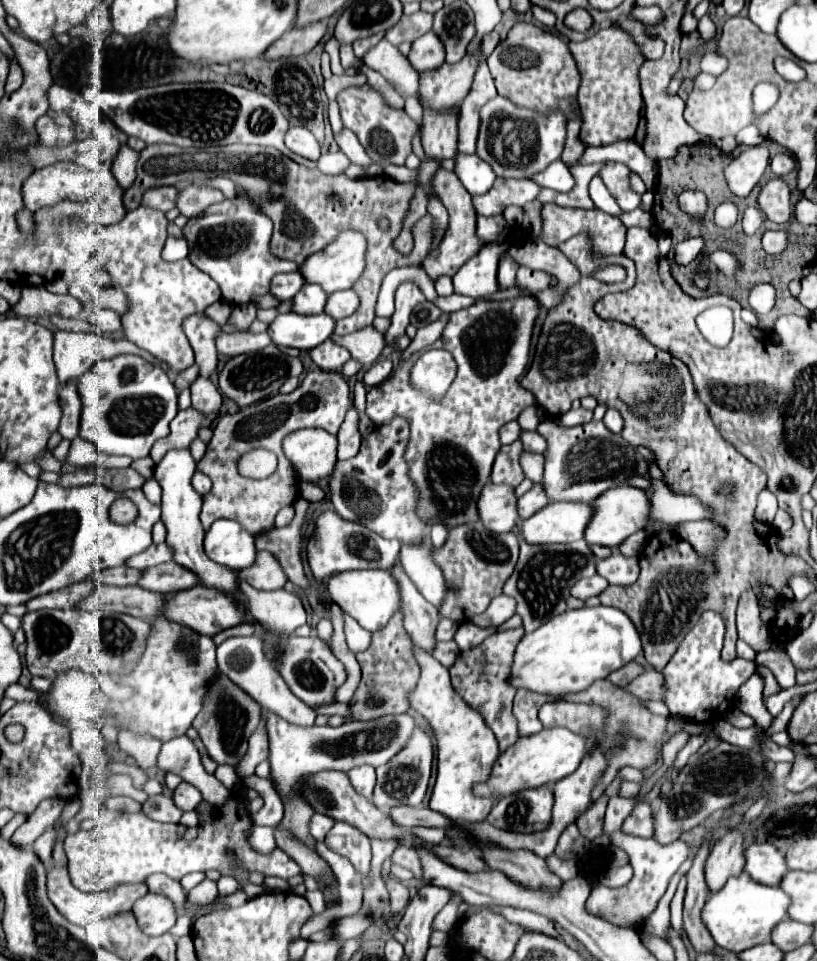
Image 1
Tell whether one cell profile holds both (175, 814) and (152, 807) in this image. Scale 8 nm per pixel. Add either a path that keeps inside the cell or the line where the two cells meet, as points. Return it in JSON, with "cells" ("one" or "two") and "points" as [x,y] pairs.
{"cells":"one","points":[[161,815]]}

